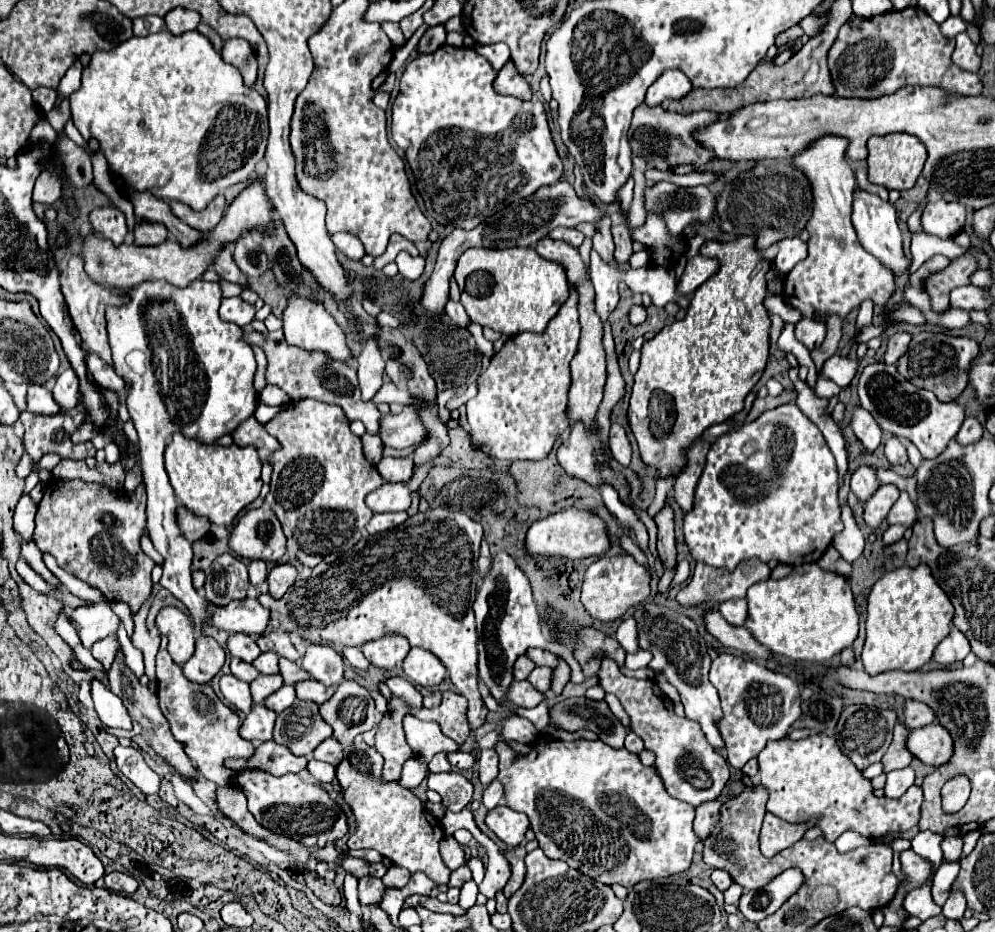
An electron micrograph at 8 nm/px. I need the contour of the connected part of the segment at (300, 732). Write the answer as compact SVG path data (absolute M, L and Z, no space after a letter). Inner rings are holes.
M294 701L292 707L278 713L276 727L274 727L274 741L286 745L294 755L310 755L326 737L332 735L332 727L326 725L318 713L318 705L310 701Z

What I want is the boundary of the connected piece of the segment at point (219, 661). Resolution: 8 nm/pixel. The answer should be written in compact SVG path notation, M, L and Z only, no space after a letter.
M198 637L196 651L190 661L184 663L184 675L200 685L212 683L214 675L224 665L224 649L212 637Z

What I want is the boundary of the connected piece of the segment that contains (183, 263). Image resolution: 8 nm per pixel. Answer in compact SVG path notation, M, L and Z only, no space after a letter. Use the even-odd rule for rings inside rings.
M254 181L236 195L236 199L232 201L232 205L228 205L226 215L216 225L216 229L212 229L202 241L198 241L198 245L182 247L178 241L172 241L172 239L154 247L136 247L136 245L126 245L126 243L114 245L106 239L100 239L98 235L92 235L84 239L86 243L82 243L80 253L86 261L86 273L96 283L108 289L126 291L144 281L158 281L158 279L164 279L176 287L186 287L188 283L204 275L204 271L214 263L214 259L226 245L236 243L238 237L242 237L244 233L252 229L266 233L270 223L272 223L272 206L264 192L264 185L262 181Z

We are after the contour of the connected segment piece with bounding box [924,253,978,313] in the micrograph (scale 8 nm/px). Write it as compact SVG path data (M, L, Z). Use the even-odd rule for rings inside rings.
M962 255L952 259L948 267L930 275L924 283L924 291L930 297L930 305L934 313L944 313L950 309L950 291L960 285L970 285L970 275L978 269L978 261L974 255Z

